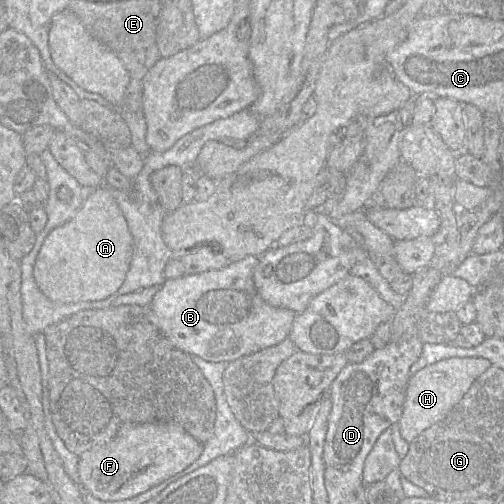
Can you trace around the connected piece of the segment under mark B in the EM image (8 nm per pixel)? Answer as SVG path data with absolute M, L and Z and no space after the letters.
M247 255L229 262L222 269L166 279L149 306L164 336L186 354L196 355L208 362L231 362L287 339L297 314L289 309L274 307L259 295L253 281L259 260L260 257Z

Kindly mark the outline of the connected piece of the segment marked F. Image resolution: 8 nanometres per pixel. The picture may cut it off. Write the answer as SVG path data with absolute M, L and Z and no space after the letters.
M159 422L126 424L108 444L79 456L80 487L104 502L134 498L186 469L202 451L203 444L179 425Z

